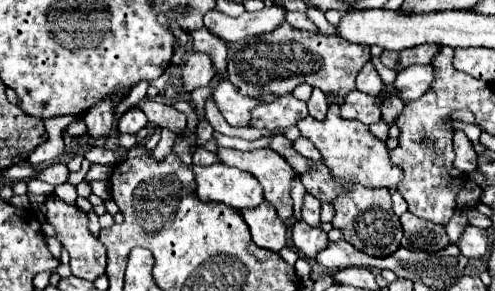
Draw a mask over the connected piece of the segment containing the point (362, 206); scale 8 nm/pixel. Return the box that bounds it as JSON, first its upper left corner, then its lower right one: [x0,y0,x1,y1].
[332,185,404,257]

